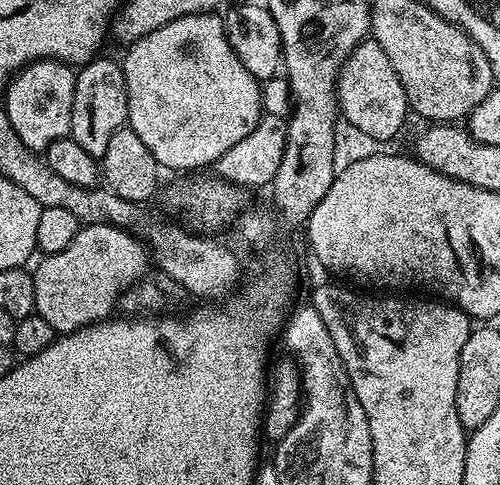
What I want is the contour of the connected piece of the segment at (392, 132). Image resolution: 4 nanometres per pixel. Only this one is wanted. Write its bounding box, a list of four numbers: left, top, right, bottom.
[337,38,410,140]

